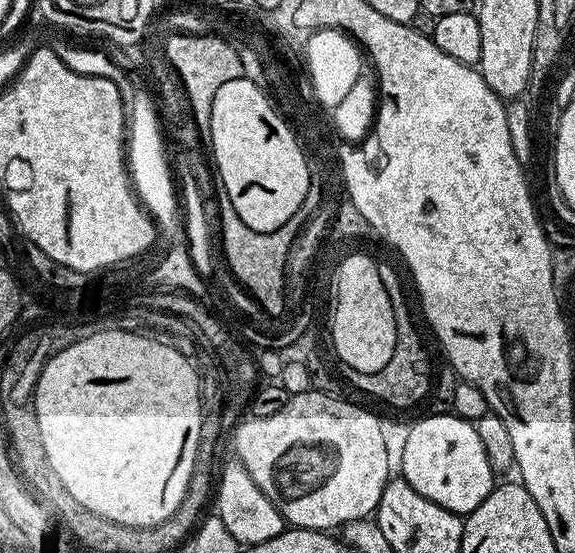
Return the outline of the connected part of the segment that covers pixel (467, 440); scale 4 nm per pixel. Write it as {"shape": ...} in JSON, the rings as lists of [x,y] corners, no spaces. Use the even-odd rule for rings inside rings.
{"shape":[[[451,411],[424,417],[409,427],[400,449],[399,476],[418,495],[461,515],[473,513],[494,488],[494,474],[475,424]]]}

